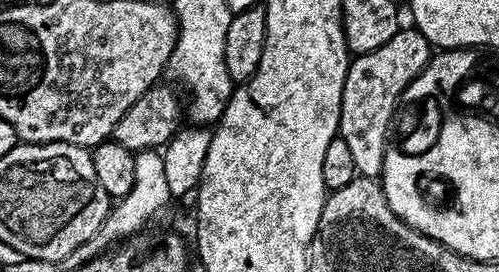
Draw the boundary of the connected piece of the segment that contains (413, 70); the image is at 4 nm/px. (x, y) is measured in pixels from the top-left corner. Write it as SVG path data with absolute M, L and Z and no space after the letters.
M413 27L399 28L396 35L392 35L392 39L388 39L388 43L384 43L384 47L376 47L376 51L368 51L367 53L359 53L353 58L348 67L348 75L344 79L344 95L340 99L340 123L338 124L338 136L344 139L344 143L348 143L349 149L352 151L352 159L356 162L356 174L363 177L381 178L382 168L384 167L384 155L386 154L386 143L388 134L392 129L392 122L396 116L398 100L403 91L408 87L408 83L412 83L412 79L416 79L416 75L420 75L420 71L428 64L432 56L432 46L429 39Z

